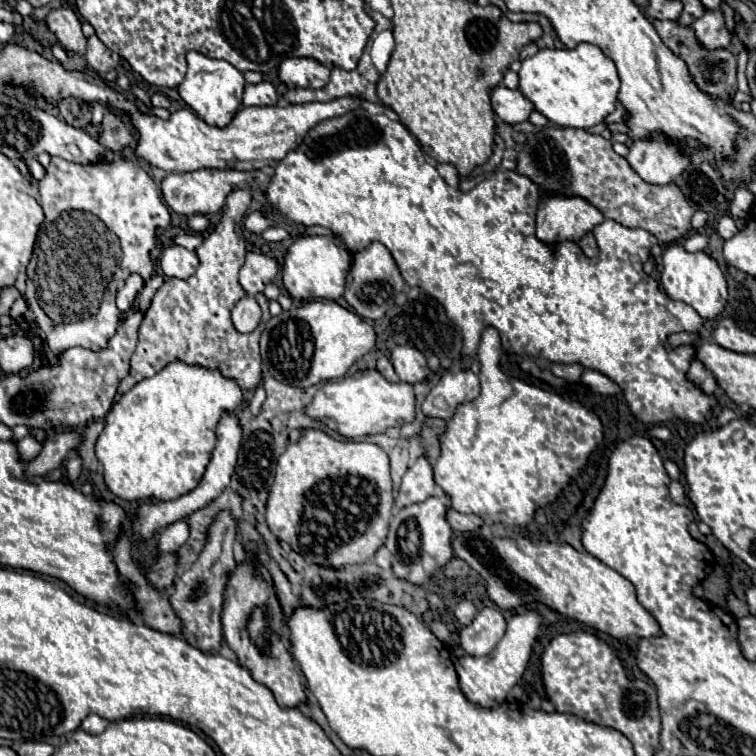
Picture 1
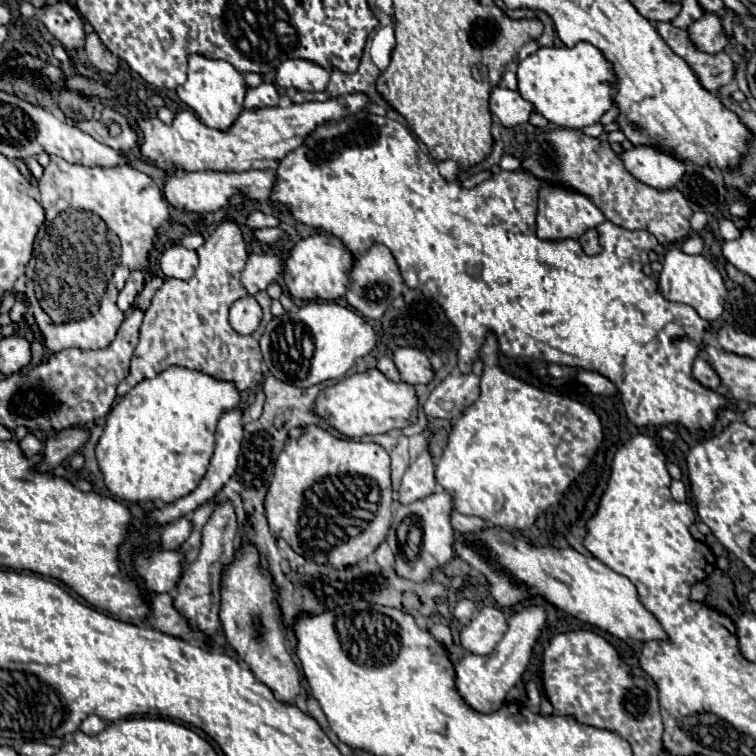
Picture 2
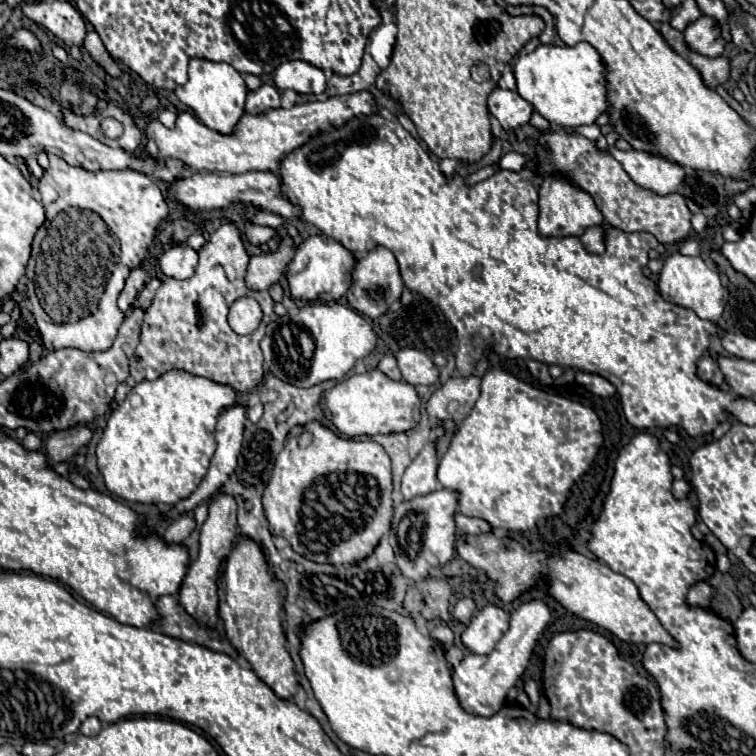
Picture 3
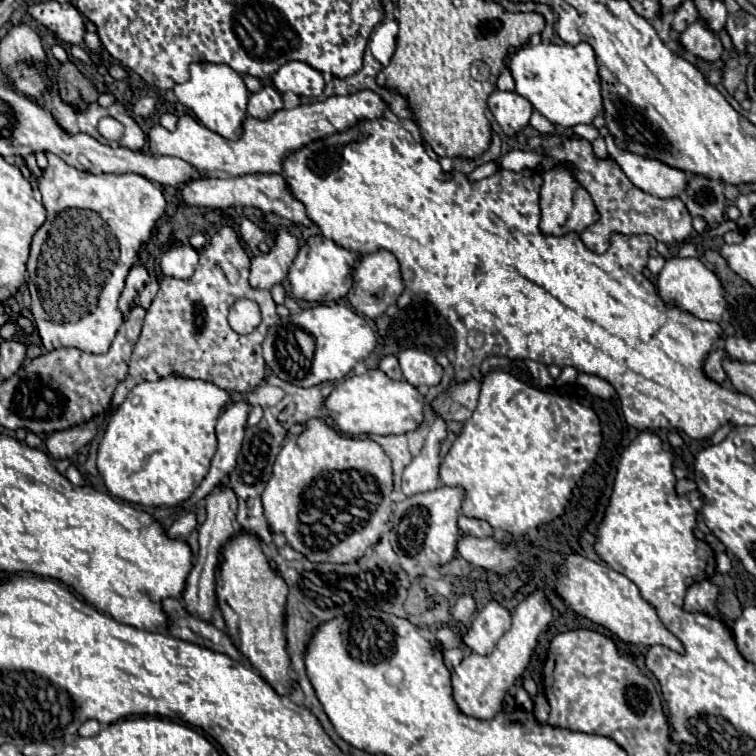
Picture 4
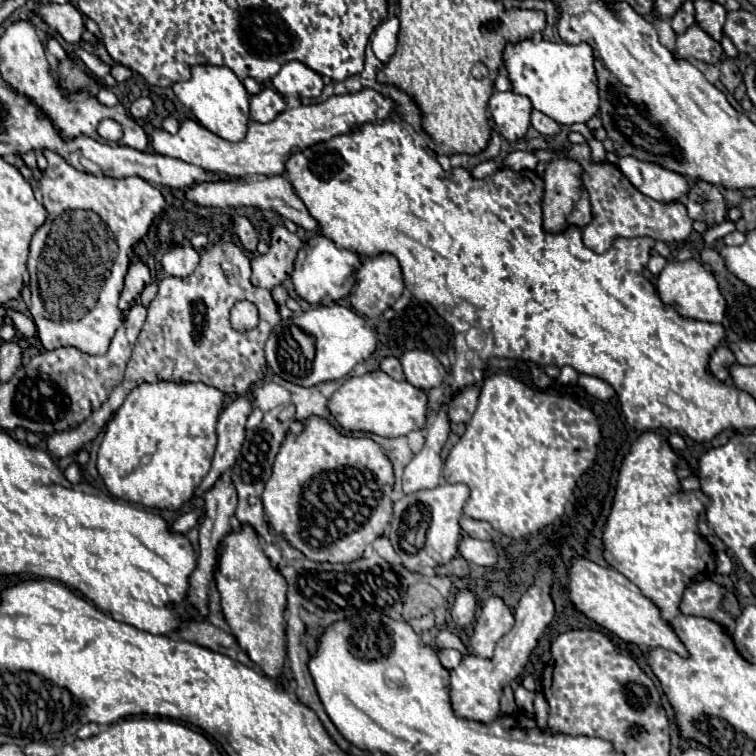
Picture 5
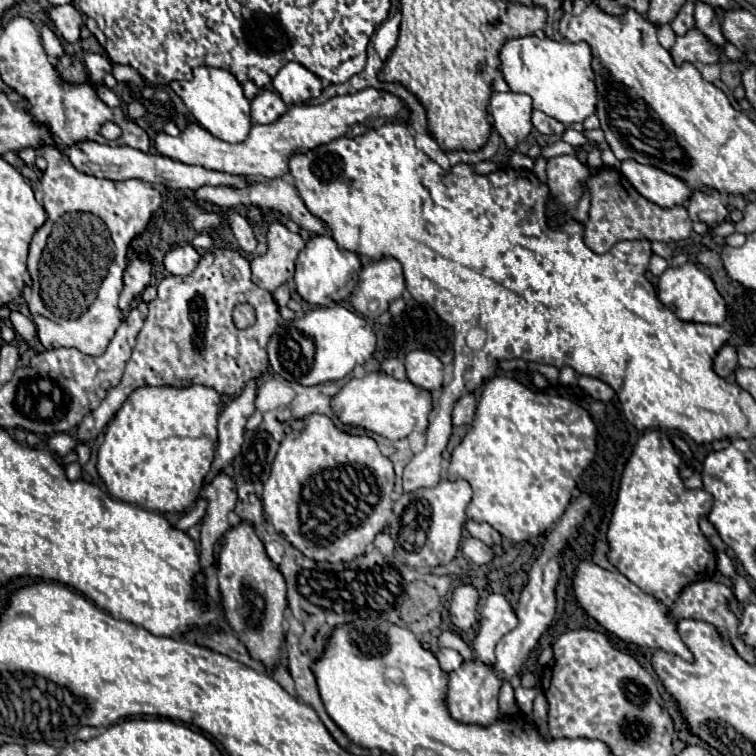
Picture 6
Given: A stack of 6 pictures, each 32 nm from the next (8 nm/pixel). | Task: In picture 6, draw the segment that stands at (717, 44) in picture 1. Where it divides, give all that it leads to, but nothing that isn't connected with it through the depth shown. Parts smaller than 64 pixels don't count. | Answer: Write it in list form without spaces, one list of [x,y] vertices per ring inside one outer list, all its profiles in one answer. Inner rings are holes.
[[[692,28],[684,36],[678,36],[670,54],[676,60],[676,64],[682,64],[682,62],[716,64],[720,62],[720,48],[716,48],[716,44],[712,44],[698,28]]]

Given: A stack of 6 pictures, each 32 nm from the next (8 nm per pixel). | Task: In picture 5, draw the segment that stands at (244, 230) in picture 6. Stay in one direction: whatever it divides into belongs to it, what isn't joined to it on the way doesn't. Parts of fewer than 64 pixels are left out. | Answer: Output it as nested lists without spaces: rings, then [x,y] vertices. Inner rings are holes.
[[[242,216],[234,218],[234,234],[238,236],[240,244],[246,250],[256,250],[260,234],[258,234],[258,230],[252,226],[252,222],[248,218],[242,218]]]

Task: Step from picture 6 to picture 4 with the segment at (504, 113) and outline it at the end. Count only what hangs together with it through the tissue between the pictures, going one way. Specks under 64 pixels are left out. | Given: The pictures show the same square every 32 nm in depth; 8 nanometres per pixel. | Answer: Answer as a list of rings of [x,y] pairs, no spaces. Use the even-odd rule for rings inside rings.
[[[496,90],[492,92],[492,96],[488,98],[488,108],[494,114],[494,118],[498,120],[502,132],[506,136],[514,136],[518,134],[524,126],[528,126],[530,114],[532,114],[532,104],[522,98],[516,92],[502,92]]]

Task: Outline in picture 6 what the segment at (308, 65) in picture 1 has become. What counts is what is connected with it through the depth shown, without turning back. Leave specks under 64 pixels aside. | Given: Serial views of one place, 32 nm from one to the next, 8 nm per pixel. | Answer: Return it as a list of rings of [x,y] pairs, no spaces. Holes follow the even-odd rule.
[[[288,62],[284,68],[280,68],[272,84],[286,104],[318,98],[322,92],[322,80],[298,62]]]

